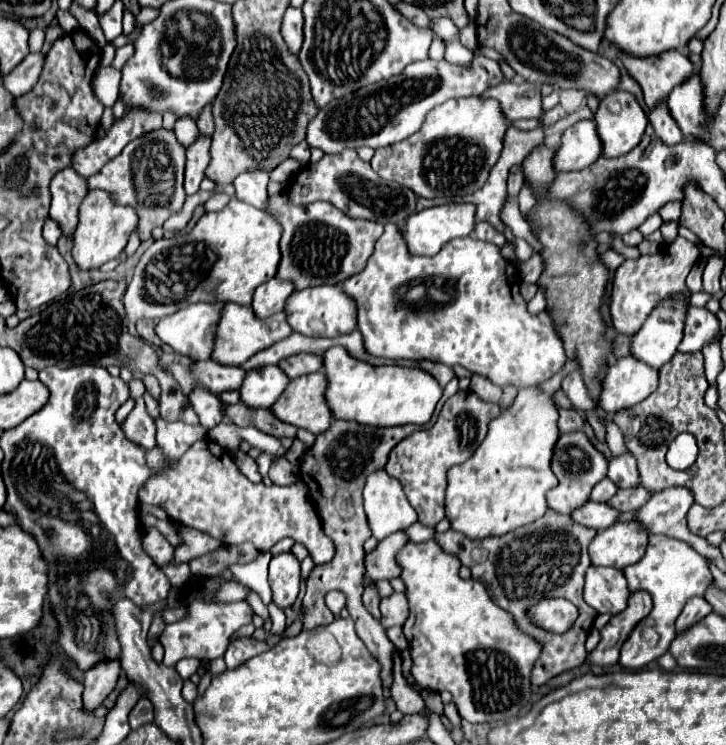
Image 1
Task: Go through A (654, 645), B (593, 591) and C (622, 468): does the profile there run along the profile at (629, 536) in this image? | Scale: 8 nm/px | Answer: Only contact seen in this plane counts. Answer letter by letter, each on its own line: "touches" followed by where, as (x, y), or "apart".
A: touches (643, 554)
B: touches (607, 566)
C: apart

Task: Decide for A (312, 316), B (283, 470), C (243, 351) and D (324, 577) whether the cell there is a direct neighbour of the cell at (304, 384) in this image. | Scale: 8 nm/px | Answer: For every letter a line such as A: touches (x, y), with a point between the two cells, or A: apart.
A: apart
B: apart
C: apart
D: touches (326, 428)

